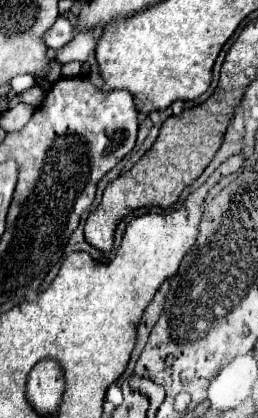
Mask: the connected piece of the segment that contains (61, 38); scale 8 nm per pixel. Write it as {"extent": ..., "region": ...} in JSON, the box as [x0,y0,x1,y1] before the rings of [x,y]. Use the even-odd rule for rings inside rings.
{"extent":[44,16,74,50],"region":[[[60,16],[56,24],[48,30],[48,36],[44,36],[48,48],[54,48],[54,50],[60,50],[62,46],[66,46],[72,38],[74,38],[74,28],[64,16]]]}

